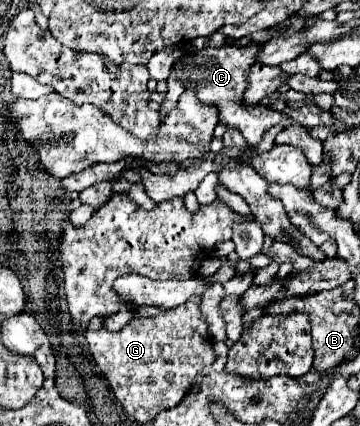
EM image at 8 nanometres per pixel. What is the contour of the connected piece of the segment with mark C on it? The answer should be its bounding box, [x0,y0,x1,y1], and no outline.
[172,41,288,147]

